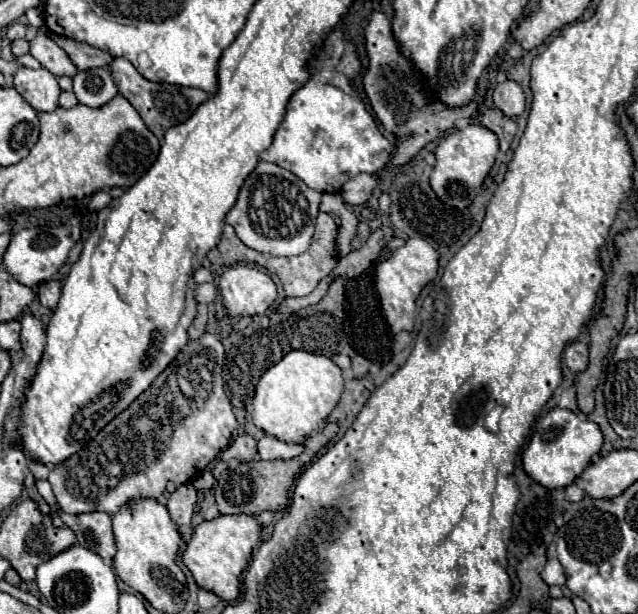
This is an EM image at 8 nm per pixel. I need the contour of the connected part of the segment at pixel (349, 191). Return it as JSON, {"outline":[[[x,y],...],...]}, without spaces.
{"outline":[[[380,172],[378,174],[358,174],[356,178],[348,180],[342,186],[342,198],[346,204],[350,206],[358,206],[358,204],[366,204],[372,196],[372,190],[378,186],[380,180]]]}

